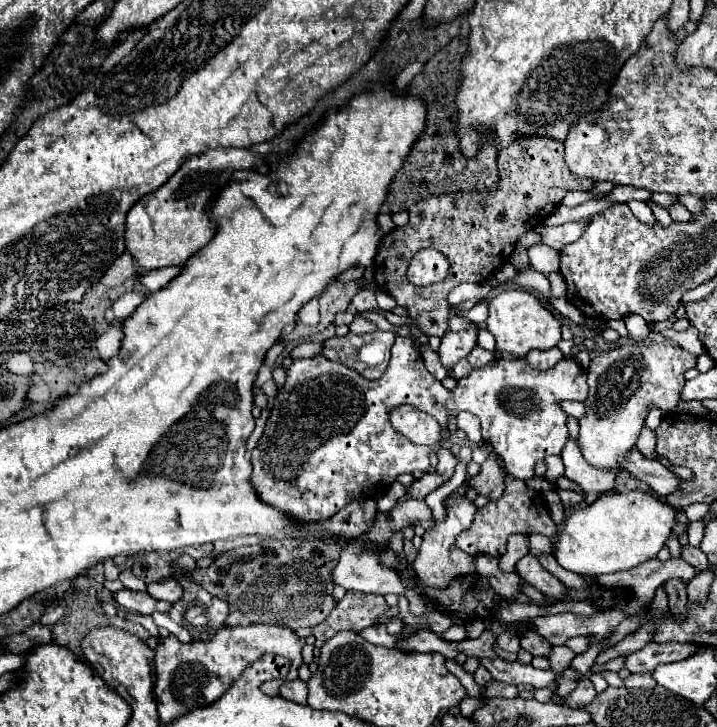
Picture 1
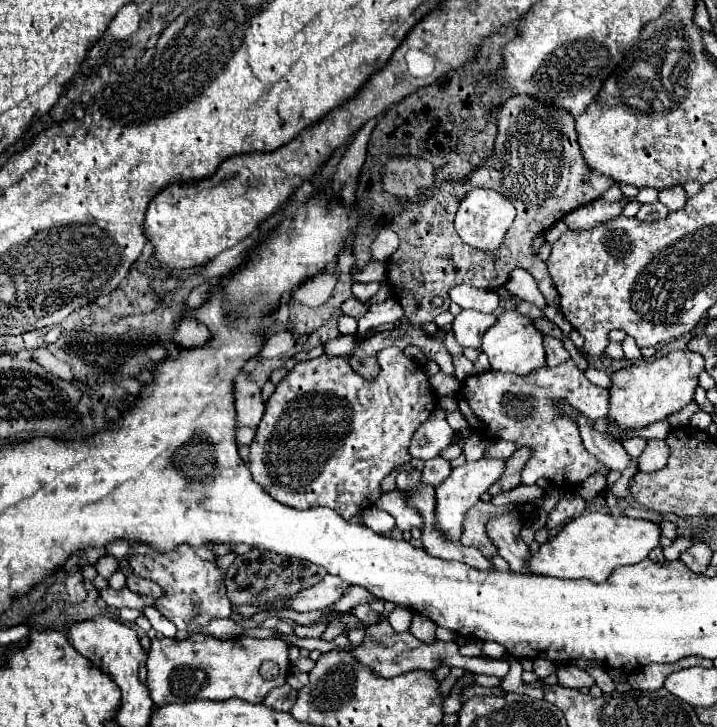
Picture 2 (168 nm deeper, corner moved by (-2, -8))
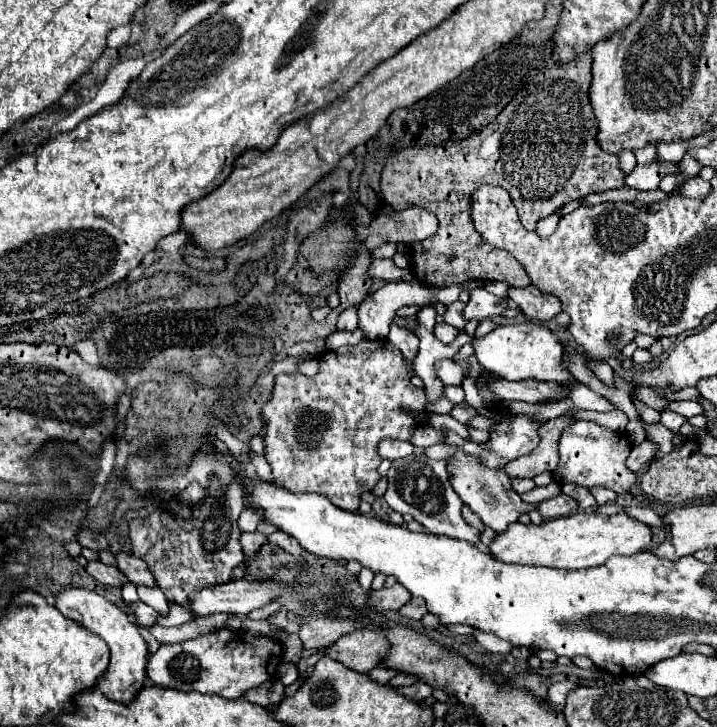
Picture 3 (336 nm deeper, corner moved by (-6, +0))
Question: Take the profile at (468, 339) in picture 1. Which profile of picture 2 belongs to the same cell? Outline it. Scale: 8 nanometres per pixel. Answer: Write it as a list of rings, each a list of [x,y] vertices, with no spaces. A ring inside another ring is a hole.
[[[463,310],[459,316],[453,320],[453,334],[455,340],[463,348],[481,348],[481,338],[487,332],[489,326],[495,324],[493,314],[481,314],[475,310]]]

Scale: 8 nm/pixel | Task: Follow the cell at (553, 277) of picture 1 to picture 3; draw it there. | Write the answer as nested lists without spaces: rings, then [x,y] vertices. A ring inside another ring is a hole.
[[[583,52],[571,62],[555,62],[555,66],[539,72],[531,84],[517,92],[517,96],[503,108],[501,116],[465,140],[447,140],[435,146],[411,146],[389,156],[381,174],[381,194],[385,202],[395,210],[419,206],[439,218],[439,230],[431,238],[409,246],[413,252],[413,274],[421,284],[441,288],[467,280],[501,280],[511,286],[529,284],[529,276],[525,276],[521,264],[517,264],[507,250],[499,250],[485,242],[475,230],[471,218],[471,196],[479,186],[495,184],[507,190],[527,230],[535,230],[539,218],[553,214],[571,200],[625,186],[625,174],[619,168],[619,158],[603,152],[597,142],[597,118],[589,102],[591,62],[591,52]]]

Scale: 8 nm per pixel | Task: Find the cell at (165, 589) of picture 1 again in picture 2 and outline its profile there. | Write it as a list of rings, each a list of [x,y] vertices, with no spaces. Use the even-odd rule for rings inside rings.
[[[127,576],[127,586],[133,590],[133,592],[137,592],[137,594],[141,594],[141,596],[149,596],[149,598],[161,598],[165,592],[155,584],[155,582],[151,582],[151,580],[145,580],[145,578],[139,578],[139,576]]]

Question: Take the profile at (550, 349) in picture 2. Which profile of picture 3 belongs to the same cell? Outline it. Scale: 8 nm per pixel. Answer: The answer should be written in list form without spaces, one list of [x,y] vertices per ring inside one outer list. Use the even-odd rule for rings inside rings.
[[[525,286],[525,288],[509,288],[507,296],[521,308],[521,312],[529,318],[547,322],[555,314],[561,312],[561,302],[553,294],[545,294],[535,286]]]

